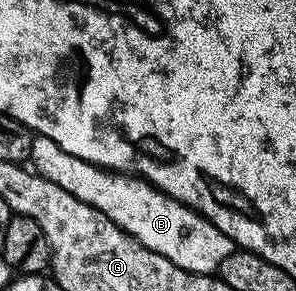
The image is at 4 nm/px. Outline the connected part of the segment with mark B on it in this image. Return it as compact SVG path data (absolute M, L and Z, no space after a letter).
M36 135L31 142L31 159L34 171L49 178L49 182L57 182L61 190L69 190L73 198L81 198L89 206L101 210L121 230L125 230L137 242L141 242L149 250L169 258L181 270L210 273L213 264L203 260L199 252L195 252L199 240L207 240L213 236L213 229L193 208L186 208L179 200L165 195L154 188L149 181L134 174L124 174L110 168L99 168L96 164L85 162L57 146L53 138Z

